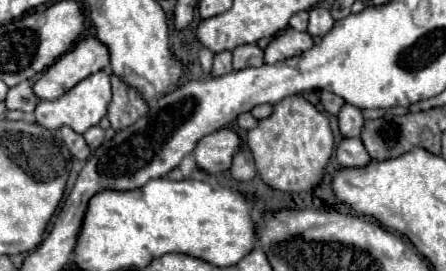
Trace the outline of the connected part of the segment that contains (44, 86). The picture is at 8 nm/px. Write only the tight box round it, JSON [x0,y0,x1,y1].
[33,37,107,99]

